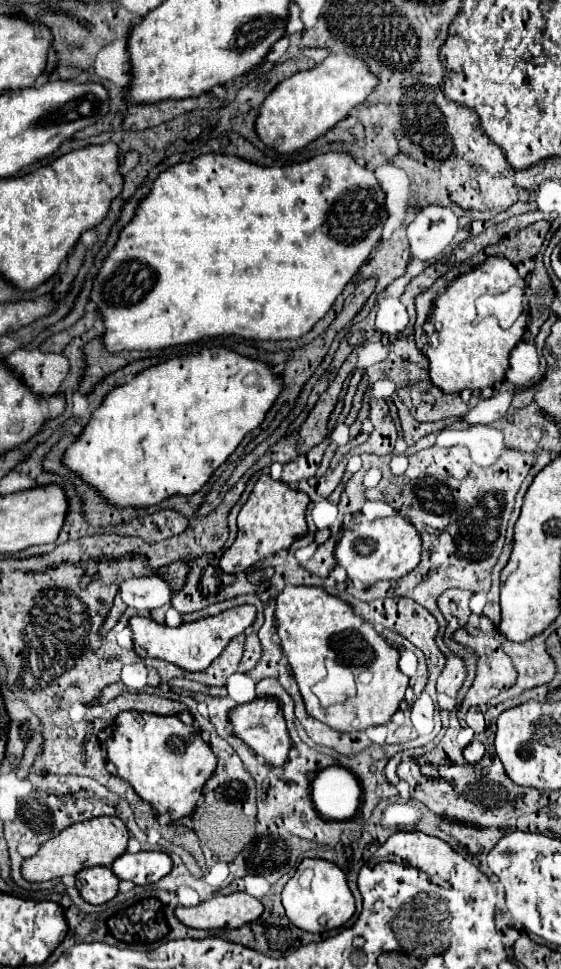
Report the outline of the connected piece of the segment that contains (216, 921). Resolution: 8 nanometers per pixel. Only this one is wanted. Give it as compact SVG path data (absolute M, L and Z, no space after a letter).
M232 892L228 896L214 896L210 900L200 902L198 906L186 908L176 906L176 918L188 928L206 928L206 930L222 930L222 928L240 928L252 920L256 920L264 912L260 900L252 898L246 892Z

